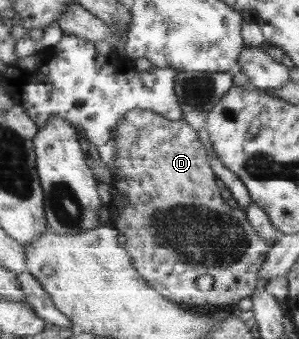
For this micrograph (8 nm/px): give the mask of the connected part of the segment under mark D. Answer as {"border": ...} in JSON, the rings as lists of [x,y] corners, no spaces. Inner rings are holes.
{"border":[[[133,110],[129,112],[119,122],[116,133],[116,140],[118,143],[119,153],[117,154],[116,166],[117,172],[111,171],[114,178],[112,186],[112,200],[109,203],[110,221],[121,234],[126,238],[125,246],[128,254],[132,256],[133,263],[139,274],[147,280],[150,287],[158,290],[166,299],[171,302],[178,303],[180,306],[191,305],[231,305],[240,302],[243,298],[252,297],[255,294],[258,280],[260,280],[260,270],[263,269],[264,262],[267,261],[268,254],[272,250],[271,242],[266,242],[258,233],[258,231],[251,225],[246,211],[240,209],[238,206],[228,205],[228,200],[222,198],[220,188],[216,185],[215,170],[209,162],[208,152],[202,144],[202,140],[198,138],[198,130],[195,126],[190,126],[189,122],[179,120],[178,122],[168,120],[161,114],[156,114],[153,110]],[[209,274],[213,278],[214,283],[212,288],[206,292],[202,292],[196,284],[198,276]]]}

